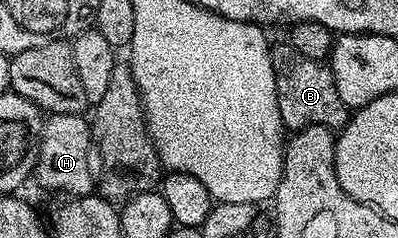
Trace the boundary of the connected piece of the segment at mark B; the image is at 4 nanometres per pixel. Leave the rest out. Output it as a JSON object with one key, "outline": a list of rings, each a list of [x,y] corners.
{"outline":[[[289,44],[272,45],[271,59],[273,60],[273,80],[277,80],[277,108],[281,108],[281,120],[288,131],[304,130],[310,126],[324,126],[332,132],[343,129],[349,117],[349,108],[337,92],[337,84],[331,75],[330,65],[309,60],[309,56],[301,56],[301,52],[297,52]]]}

